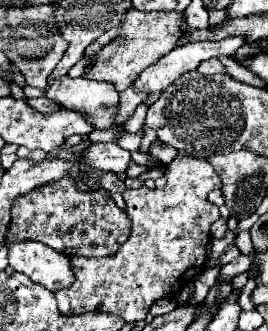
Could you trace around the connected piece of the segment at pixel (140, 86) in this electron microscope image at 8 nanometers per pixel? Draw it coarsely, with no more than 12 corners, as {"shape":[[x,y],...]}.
{"shape":[[244,36],[176,46],[136,80],[138,92],[162,92],[202,60],[230,56]]}

